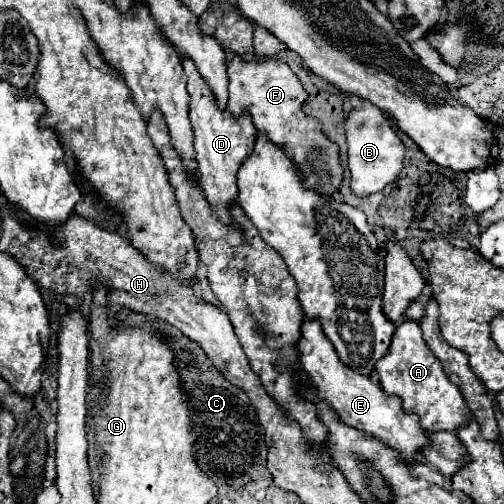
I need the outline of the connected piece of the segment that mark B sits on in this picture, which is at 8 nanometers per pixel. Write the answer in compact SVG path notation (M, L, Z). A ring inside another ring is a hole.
M364 102L364 108L354 108L346 118L346 142L348 142L348 168L350 168L350 190L356 196L368 196L384 190L392 184L402 170L404 144L392 130L386 114L370 102Z

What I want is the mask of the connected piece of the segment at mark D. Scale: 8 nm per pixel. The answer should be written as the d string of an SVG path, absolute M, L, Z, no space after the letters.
M182 58L182 66L184 66L184 74L188 76L190 122L194 130L194 150L196 150L196 162L198 162L198 174L200 174L200 188L204 188L204 194L212 204L212 208L216 210L218 218L222 222L228 222L230 220L228 202L236 200L236 194L238 194L236 172L254 148L256 128L248 112L240 116L232 116L230 112L222 112L216 106L216 98L210 92L210 86L204 84L204 78L200 78L200 72L196 72L196 66L190 58Z

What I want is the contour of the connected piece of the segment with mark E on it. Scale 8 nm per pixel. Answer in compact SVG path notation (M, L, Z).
M308 318L304 320L304 330L300 334L300 342L296 344L296 350L300 350L302 370L308 374L310 382L318 388L320 396L338 412L342 422L360 428L374 438L380 438L384 444L392 446L394 450L400 450L400 456L404 460L414 462L414 454L428 442L426 432L420 428L416 414L404 414L402 400L398 396L388 396L370 378L364 378L362 374L348 370L348 366L344 366L340 358L336 358L336 350L332 350L332 342L324 338L324 332L320 330L320 322L308 322Z

